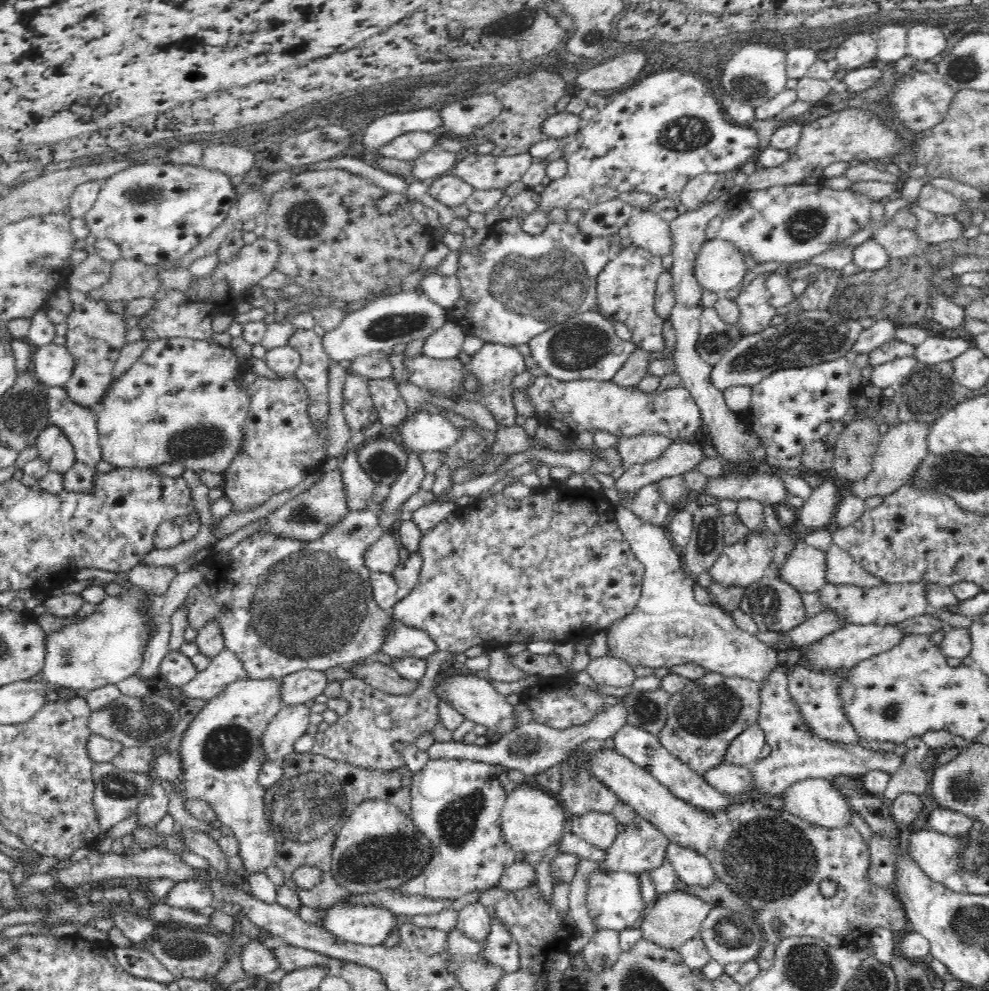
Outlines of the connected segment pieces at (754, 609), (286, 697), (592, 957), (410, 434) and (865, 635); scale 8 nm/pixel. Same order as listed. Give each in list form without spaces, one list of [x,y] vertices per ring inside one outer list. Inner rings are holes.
[[[771,573],[762,576],[758,582],[744,587],[739,609],[750,615],[762,632],[772,630],[772,632],[785,633],[809,619],[801,593]]]
[[[304,669],[286,675],[280,686],[283,707],[304,704],[320,696],[326,690],[328,682],[324,671]]]
[[[598,929],[582,950],[586,969],[599,973],[610,968],[618,960],[622,951],[619,936],[617,930]]]
[[[411,413],[398,427],[406,448],[416,452],[442,451],[458,442],[460,429],[440,413]]]
[[[844,625],[841,629],[831,632],[815,643],[811,643],[811,647],[807,650],[805,656],[813,666],[818,668],[850,670],[866,658],[872,658],[877,654],[893,649],[896,645],[899,645],[899,642],[906,635],[909,635],[909,632],[901,630],[897,625]]]

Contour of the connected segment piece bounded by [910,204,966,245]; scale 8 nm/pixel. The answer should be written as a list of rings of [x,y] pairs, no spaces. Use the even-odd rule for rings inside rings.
[[[918,204],[910,206],[910,211],[917,218],[915,234],[925,244],[935,245],[945,241],[958,240],[965,233],[966,227],[964,228],[964,224],[955,217],[936,214]]]

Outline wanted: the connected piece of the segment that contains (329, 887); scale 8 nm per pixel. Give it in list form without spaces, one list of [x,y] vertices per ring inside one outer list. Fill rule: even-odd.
[[[312,752],[294,753],[286,758],[282,780],[266,789],[264,800],[268,826],[278,837],[275,864],[283,872],[285,885],[298,893],[304,905],[328,909],[353,895],[340,886],[331,873],[332,850],[338,829],[361,802],[368,800],[391,802],[402,814],[409,816],[415,774],[406,765],[402,767],[390,773],[382,773],[346,762],[332,761]],[[300,866],[316,866],[322,872],[320,882],[312,889],[302,889],[294,883],[292,872]]]

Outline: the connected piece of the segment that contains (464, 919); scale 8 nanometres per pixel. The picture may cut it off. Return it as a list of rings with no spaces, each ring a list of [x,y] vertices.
[[[479,900],[464,906],[459,910],[456,929],[476,941],[487,940],[491,929],[491,917],[486,907]]]

